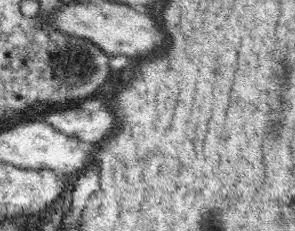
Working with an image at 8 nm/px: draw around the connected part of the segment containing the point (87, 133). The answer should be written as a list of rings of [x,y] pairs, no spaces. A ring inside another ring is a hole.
[[[79,106],[63,111],[48,111],[42,114],[42,120],[52,125],[56,130],[74,136],[82,143],[96,146],[112,128],[116,128],[116,117],[106,108],[89,112]]]

